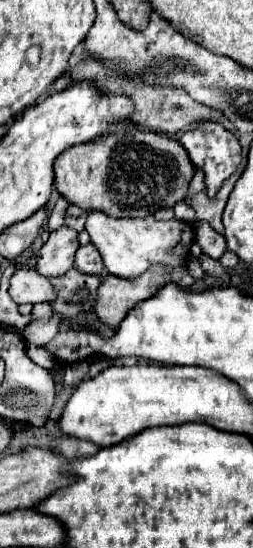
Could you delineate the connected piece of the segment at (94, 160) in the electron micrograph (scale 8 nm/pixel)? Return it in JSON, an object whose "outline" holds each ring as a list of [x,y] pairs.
{"outline":[[[135,127],[117,129],[101,141],[89,141],[89,145],[77,145],[57,157],[55,165],[55,189],[69,201],[85,211],[101,209],[109,217],[147,217],[159,209],[171,209],[185,199],[189,183],[195,175],[195,165],[189,161],[185,147],[161,133],[139,131]]]}

